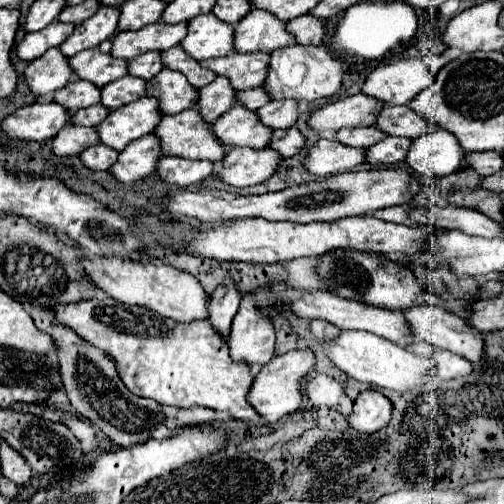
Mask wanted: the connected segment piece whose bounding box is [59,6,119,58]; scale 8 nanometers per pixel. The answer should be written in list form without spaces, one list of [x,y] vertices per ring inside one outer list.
[[[101,6],[99,12],[95,12],[95,16],[87,18],[83,24],[75,26],[75,32],[59,48],[69,58],[81,50],[95,48],[103,40],[109,40],[115,34],[117,22],[119,22],[119,8]]]

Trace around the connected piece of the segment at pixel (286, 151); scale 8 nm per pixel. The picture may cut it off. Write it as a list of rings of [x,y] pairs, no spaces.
[[[293,126],[293,128],[285,128],[285,130],[275,130],[271,148],[275,148],[277,152],[283,152],[283,156],[291,158],[303,150],[305,142],[307,142],[307,138],[299,132],[297,126]]]

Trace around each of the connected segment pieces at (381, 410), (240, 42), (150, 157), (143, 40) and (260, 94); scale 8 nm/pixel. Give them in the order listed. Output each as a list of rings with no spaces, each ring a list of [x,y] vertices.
[[[361,390],[349,416],[349,424],[361,434],[377,432],[379,428],[387,426],[391,418],[391,408],[391,400],[379,390]]]
[[[253,8],[237,26],[235,26],[235,52],[273,52],[295,44],[285,28],[285,22],[271,12]]]
[[[147,134],[135,142],[131,142],[121,154],[115,166],[111,168],[113,176],[119,182],[135,182],[141,178],[147,178],[155,172],[159,156],[159,140],[155,140],[155,134]]]
[[[155,22],[141,30],[117,32],[113,38],[111,56],[133,60],[149,50],[167,50],[171,46],[177,46],[185,36],[187,36],[187,22],[179,22],[179,24]]]
[[[259,86],[259,88],[251,88],[247,92],[237,92],[237,100],[239,100],[239,104],[243,104],[251,110],[259,110],[263,104],[271,102],[271,96],[267,96],[267,90],[263,86]]]

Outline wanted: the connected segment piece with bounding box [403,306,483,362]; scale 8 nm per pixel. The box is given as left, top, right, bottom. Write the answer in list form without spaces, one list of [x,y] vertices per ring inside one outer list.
[[[415,306],[405,310],[403,318],[407,320],[407,324],[411,324],[411,336],[415,340],[425,340],[433,346],[451,350],[463,358],[467,358],[469,362],[477,362],[481,360],[481,352],[483,352],[483,334],[469,328],[467,320],[463,320],[461,316],[451,316],[451,312],[439,308],[439,306]]]

